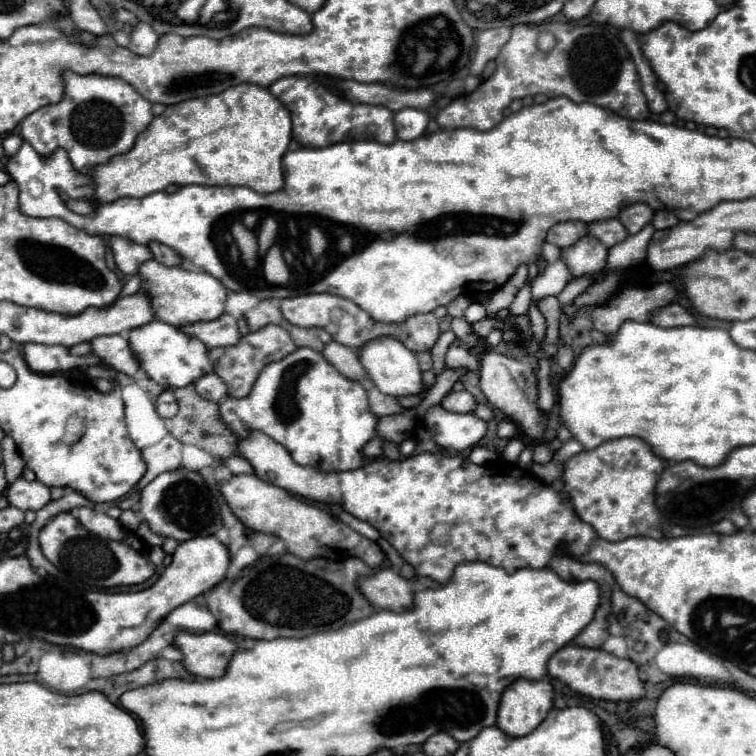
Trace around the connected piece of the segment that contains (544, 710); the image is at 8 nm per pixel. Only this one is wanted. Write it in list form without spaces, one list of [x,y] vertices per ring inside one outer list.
[[[516,679],[510,683],[500,699],[498,729],[508,737],[522,737],[534,731],[538,723],[552,709],[552,685],[542,681]]]

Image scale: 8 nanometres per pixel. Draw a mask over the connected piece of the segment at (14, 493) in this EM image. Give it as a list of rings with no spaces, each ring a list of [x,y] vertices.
[[[20,477],[8,487],[6,499],[10,507],[18,507],[22,511],[38,511],[50,501],[50,489],[40,481],[26,481]]]

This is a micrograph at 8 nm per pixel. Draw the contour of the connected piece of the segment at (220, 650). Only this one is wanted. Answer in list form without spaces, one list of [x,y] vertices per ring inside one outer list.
[[[178,631],[174,647],[182,653],[182,665],[188,673],[204,679],[222,677],[230,655],[238,649],[234,641],[222,633],[188,633]]]

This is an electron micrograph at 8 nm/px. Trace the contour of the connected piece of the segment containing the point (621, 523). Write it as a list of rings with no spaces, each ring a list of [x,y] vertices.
[[[634,437],[612,439],[598,445],[592,451],[582,451],[566,461],[564,475],[562,475],[566,483],[564,491],[570,495],[578,517],[590,523],[596,529],[596,533],[606,541],[620,541],[636,535],[660,539],[662,531],[658,529],[658,523],[660,523],[658,511],[654,511],[654,483],[658,483],[658,475],[662,473],[662,467],[664,467],[664,461],[656,457],[650,451],[648,443],[644,443],[642,439],[634,439]]]

